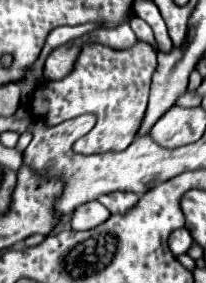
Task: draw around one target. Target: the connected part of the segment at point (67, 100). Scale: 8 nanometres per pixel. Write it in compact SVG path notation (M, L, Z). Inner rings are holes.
M137 42L129 50L85 44L69 76L59 82L45 82L45 88L39 88L39 94L45 100L45 110L37 110L35 106L33 116L43 118L45 124L61 124L63 120L77 118L81 114L95 114L95 128L73 144L75 152L89 156L109 150L125 150L135 140L139 124L145 116L155 66L157 54L147 42Z

